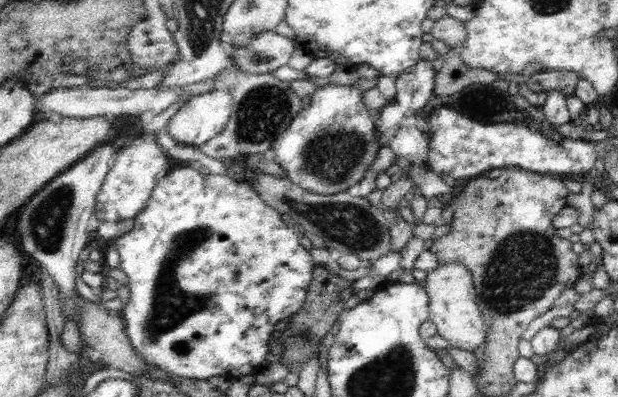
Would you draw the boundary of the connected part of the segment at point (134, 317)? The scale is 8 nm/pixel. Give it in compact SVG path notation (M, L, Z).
M190 165L177 167L170 173L166 173L153 188L147 205L134 217L133 229L122 236L115 237L111 242L120 258L118 268L122 269L128 277L130 297L127 304L123 305L121 314L125 320L131 346L135 347L138 355L150 365L169 373L168 378L209 380L212 377L223 377L232 380L253 375L269 355L269 335L275 324L298 313L306 303L307 291L314 276L316 263L309 250L305 250L299 244L299 239L300 236L281 220L281 214L269 207L247 181L236 181L223 174L203 175Z

